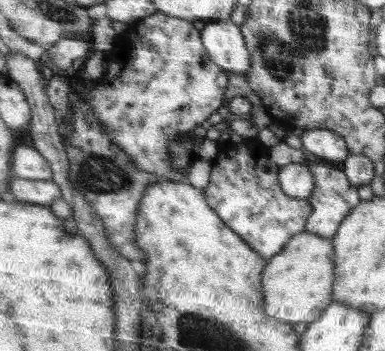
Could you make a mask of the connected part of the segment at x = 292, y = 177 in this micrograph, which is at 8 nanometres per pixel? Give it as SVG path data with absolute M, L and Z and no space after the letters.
M309 163L282 167L280 178L283 190L293 198L310 199L314 193L316 180Z

